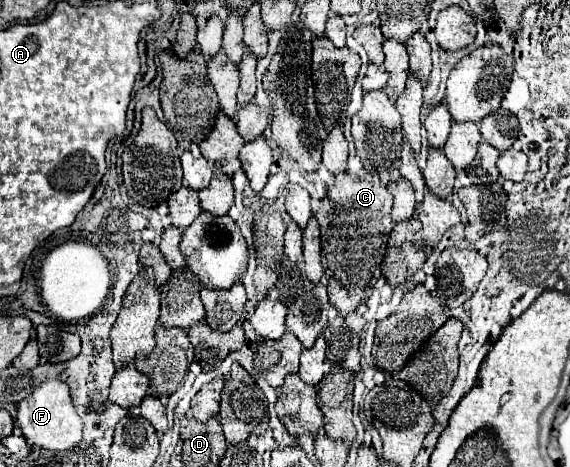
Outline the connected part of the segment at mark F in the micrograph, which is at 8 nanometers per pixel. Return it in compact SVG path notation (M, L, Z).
M47 379L29 397L25 397L17 405L17 421L23 429L25 439L31 445L37 445L49 451L67 451L81 441L83 423L71 403L69 385L61 379Z

